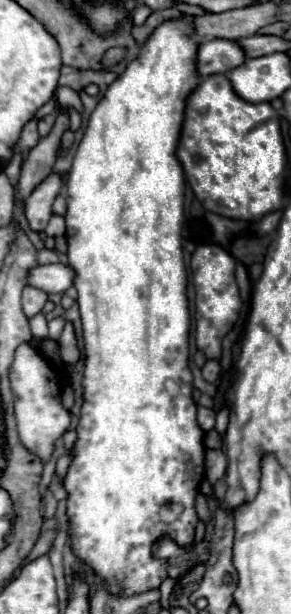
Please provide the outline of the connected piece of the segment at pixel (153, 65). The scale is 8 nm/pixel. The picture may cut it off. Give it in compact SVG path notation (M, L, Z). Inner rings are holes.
M192 18L174 20L160 24L154 34L146 40L146 44L140 48L140 54L136 60L128 64L122 76L118 76L116 82L112 82L94 108L88 128L84 132L84 138L78 146L78 152L74 156L70 176L68 176L68 212L64 216L66 220L66 240L68 240L68 264L76 272L76 290L78 290L78 304L80 304L80 316L82 316L82 330L84 330L84 404L80 408L80 422L76 426L78 438L74 446L68 450L72 456L72 462L68 466L68 474L64 478L64 488L68 492L68 534L72 540L72 552L76 558L84 560L96 576L100 576L102 586L110 594L120 596L132 596L142 594L148 590L158 588L168 578L170 560L160 560L152 554L152 546L162 538L170 536L176 544L182 548L192 546L198 526L196 516L196 494L200 480L204 476L204 430L196 422L196 402L192 400L192 372L188 368L188 328L190 328L190 312L188 312L188 298L186 298L186 268L182 260L182 242L180 242L180 230L182 230L182 202L184 202L184 174L182 166L176 158L176 144L180 138L180 128L184 120L184 100L186 96L196 88L198 74L196 74L196 48L198 42L194 42L194 28ZM168 504L180 504L184 512L170 524L164 524L160 520L160 508Z

